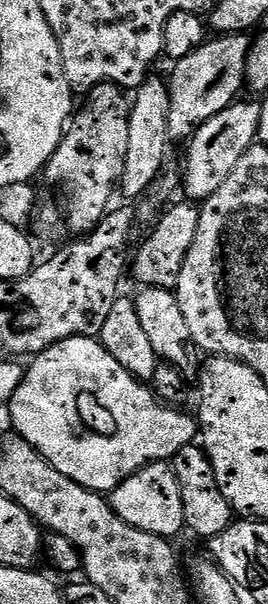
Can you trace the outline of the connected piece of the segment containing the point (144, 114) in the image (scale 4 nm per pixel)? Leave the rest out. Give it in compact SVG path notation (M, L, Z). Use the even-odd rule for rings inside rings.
M155 77L145 79L144 84L141 87L135 88L134 95L136 95L136 103L134 99L128 112L130 141L126 145L126 165L124 166L122 177L120 178L118 191L121 196L124 194L126 198L136 201L147 195L149 189L154 185L154 181L159 179L162 172L165 170L164 158L167 157L168 146L170 146L170 140L168 138L170 97L168 96L167 82L165 82L163 78L160 80L155 79Z

